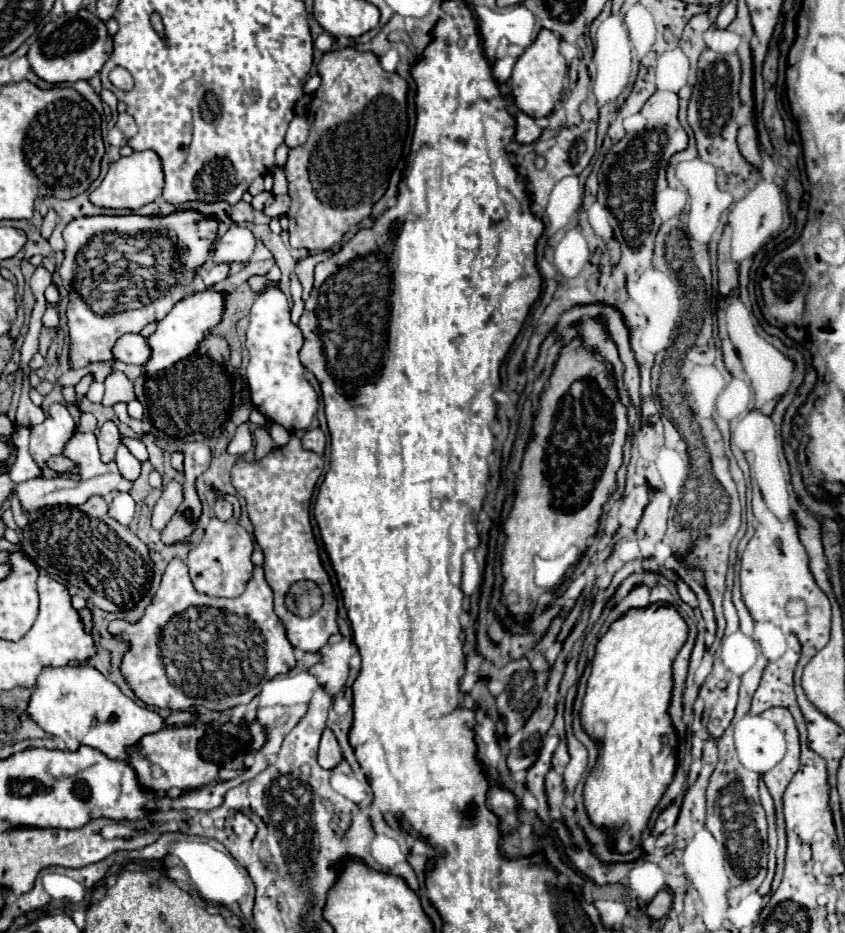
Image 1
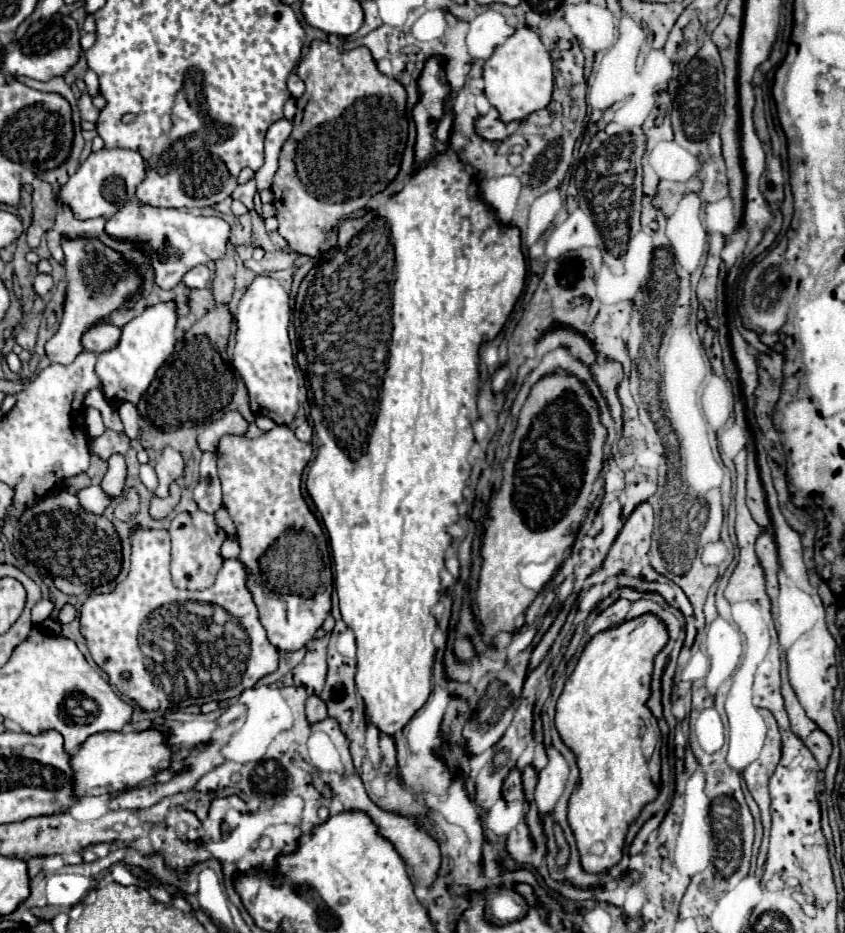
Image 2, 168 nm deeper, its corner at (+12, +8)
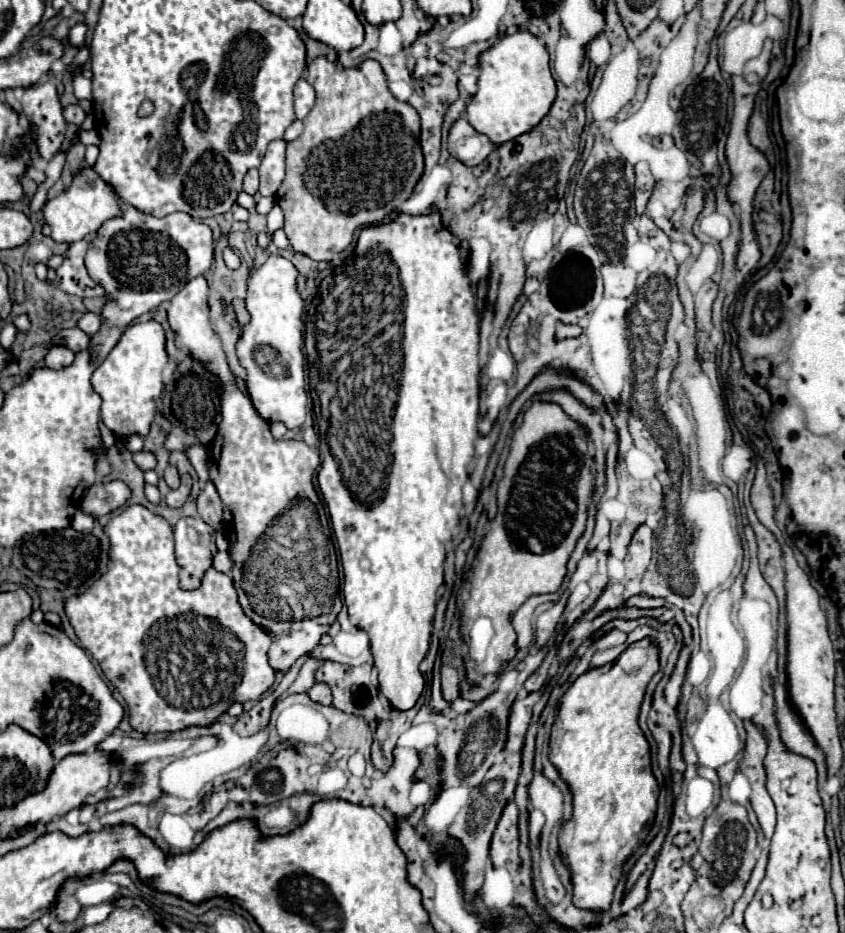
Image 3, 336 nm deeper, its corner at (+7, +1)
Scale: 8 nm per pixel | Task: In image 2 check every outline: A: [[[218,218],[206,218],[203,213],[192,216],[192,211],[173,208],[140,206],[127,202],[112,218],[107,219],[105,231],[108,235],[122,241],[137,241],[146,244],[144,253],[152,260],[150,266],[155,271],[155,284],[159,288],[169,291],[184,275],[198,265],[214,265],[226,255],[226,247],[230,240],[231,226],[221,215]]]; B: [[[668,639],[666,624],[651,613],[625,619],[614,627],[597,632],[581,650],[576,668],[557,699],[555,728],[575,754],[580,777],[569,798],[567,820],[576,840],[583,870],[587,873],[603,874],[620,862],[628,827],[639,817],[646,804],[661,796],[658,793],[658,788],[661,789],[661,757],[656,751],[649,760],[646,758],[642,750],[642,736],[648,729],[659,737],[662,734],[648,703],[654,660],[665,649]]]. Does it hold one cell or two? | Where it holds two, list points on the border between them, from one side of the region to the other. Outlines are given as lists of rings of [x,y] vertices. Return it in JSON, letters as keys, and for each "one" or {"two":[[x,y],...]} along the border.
{"A":"one","B":"one"}

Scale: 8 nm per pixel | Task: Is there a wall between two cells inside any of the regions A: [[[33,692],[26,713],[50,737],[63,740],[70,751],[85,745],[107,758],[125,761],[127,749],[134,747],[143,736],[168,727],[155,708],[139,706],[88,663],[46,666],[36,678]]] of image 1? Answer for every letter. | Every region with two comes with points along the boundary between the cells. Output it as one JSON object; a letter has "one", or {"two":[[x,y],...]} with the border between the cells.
{"A":"one"}

